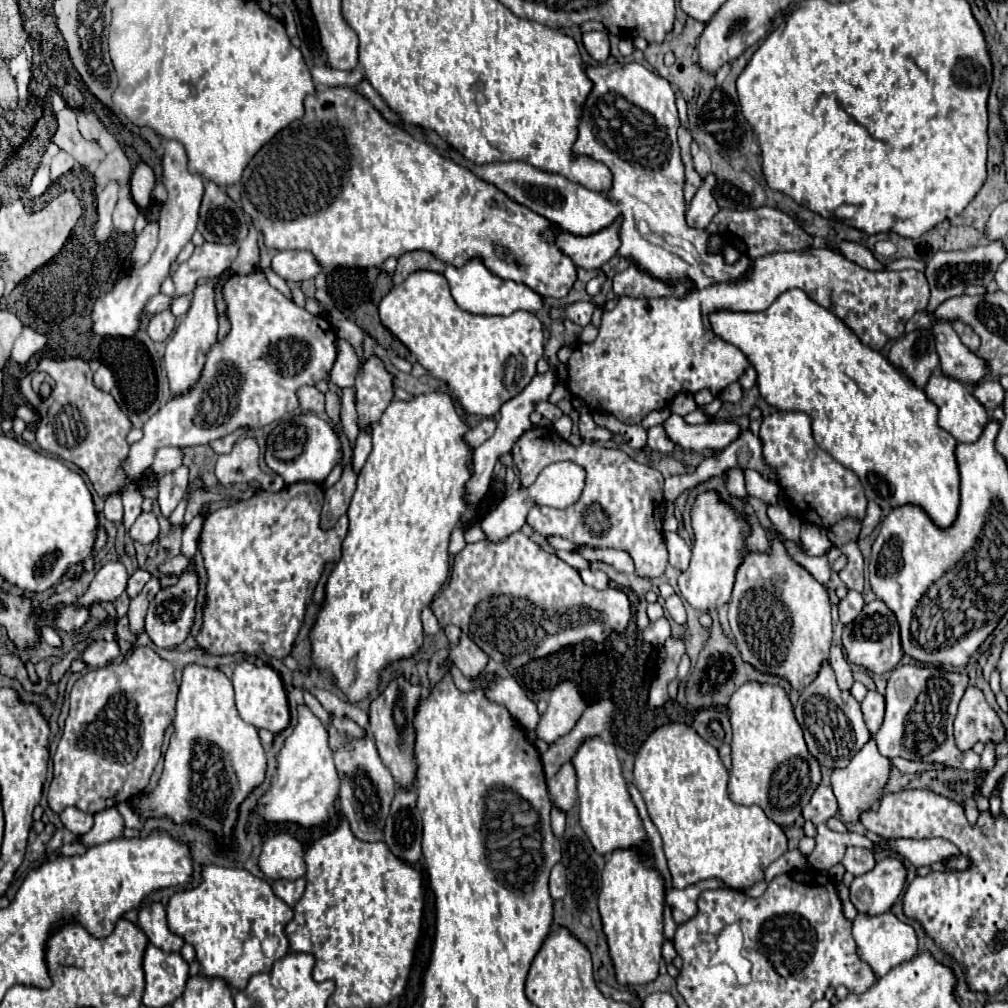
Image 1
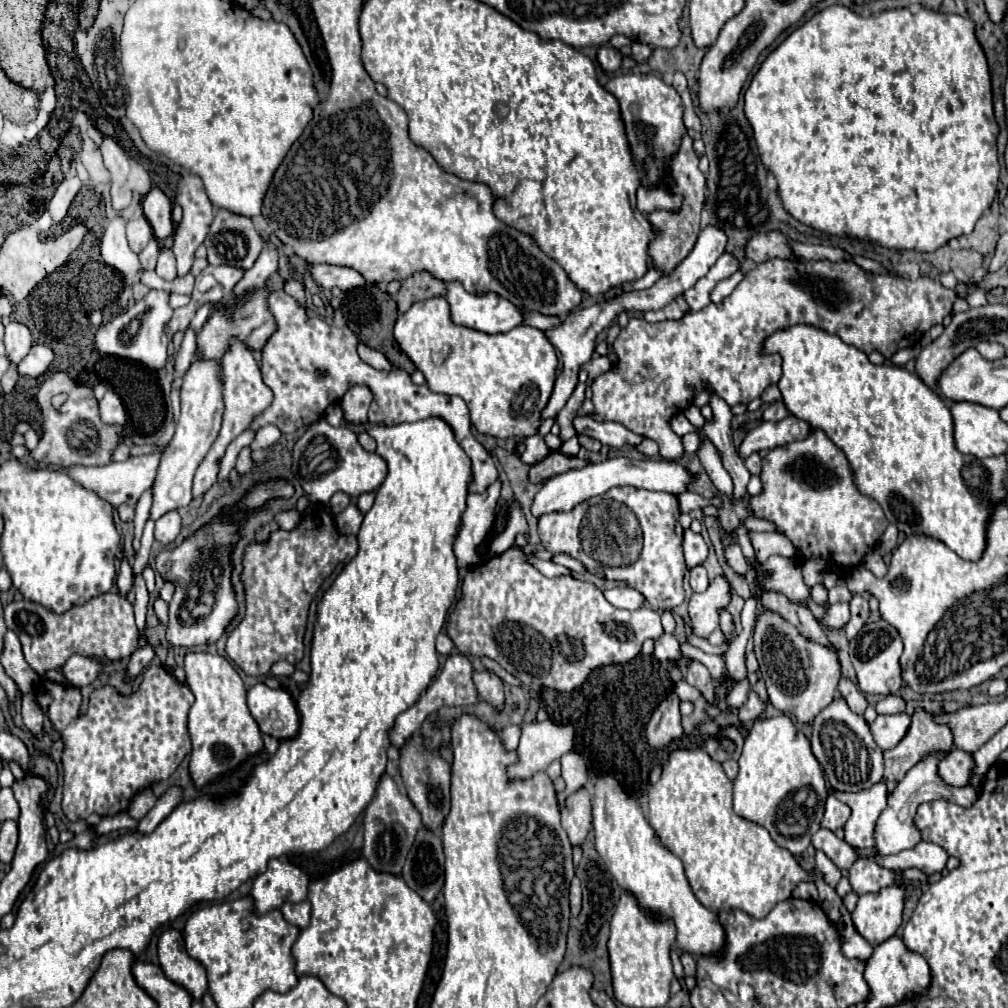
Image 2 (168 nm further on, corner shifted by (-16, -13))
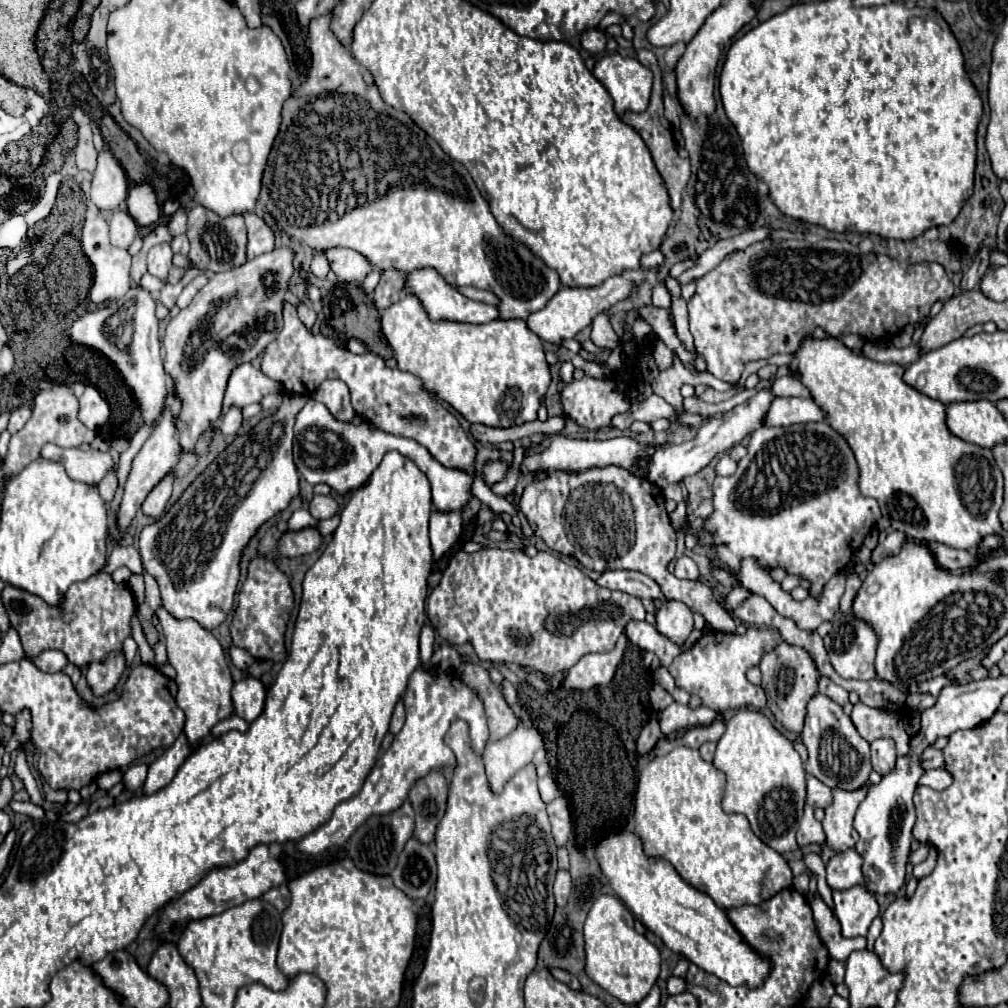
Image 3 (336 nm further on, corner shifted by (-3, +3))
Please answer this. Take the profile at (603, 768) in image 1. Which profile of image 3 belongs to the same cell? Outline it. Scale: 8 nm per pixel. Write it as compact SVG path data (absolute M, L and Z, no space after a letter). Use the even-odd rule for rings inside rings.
M611 832L597 844L595 854L617 898L621 898L635 918L657 934L669 950L689 958L689 962L731 986L747 984L747 988L759 988L767 980L773 970L771 958L759 956L759 952L741 938L729 916L717 908L705 892L687 884L667 860L645 856L643 844L633 832Z

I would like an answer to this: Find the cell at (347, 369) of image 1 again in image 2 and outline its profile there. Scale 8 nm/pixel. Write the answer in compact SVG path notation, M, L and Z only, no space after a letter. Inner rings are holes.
M356 384L356 388L350 388L344 398L340 400L340 406L344 408L346 422L350 424L364 424L368 422L368 406L372 402L372 390Z

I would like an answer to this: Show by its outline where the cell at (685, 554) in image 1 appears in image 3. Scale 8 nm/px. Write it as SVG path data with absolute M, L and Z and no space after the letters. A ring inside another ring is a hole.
M681 556L675 562L673 574L677 578L681 578L681 580L699 580L699 568L697 568L697 564L689 556Z

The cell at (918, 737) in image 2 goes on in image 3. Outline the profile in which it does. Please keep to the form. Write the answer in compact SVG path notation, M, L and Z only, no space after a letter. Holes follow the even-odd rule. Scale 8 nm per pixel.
M881 738L881 740L871 742L871 764L877 774L885 776L887 772L893 772L895 760L897 760L897 752L895 752L893 740Z

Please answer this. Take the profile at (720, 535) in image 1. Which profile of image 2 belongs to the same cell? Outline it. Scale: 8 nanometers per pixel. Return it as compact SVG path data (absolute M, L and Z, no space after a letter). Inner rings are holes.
M716 576L704 592L690 596L690 622L696 636L708 638L720 626L720 608L728 608L732 600L732 586L726 576Z

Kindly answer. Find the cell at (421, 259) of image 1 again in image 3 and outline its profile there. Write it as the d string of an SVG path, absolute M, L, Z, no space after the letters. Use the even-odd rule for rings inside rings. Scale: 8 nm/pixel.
M385 270L381 274L381 280L373 292L373 304L379 312L395 304L405 294L405 274L397 270Z

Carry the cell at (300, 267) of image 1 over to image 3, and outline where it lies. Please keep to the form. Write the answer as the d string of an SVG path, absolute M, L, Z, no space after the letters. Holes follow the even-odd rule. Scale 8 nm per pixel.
M329 248L327 260L331 264L331 270L337 274L337 278L353 284L363 282L365 276L373 270L371 262L363 254L349 248Z

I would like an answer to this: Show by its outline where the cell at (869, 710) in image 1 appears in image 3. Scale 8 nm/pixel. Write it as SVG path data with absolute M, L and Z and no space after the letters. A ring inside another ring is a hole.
M857 702L853 706L851 720L853 720L857 732L867 742L877 740L877 738L891 738L897 746L897 756L907 756L909 734L903 728L903 714L877 710L877 708L865 706L863 702Z

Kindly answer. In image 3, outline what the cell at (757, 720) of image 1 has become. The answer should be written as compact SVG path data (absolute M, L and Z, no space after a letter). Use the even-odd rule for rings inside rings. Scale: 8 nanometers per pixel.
M737 710L727 722L725 734L717 742L713 766L725 772L727 788L723 796L723 810L747 816L751 830L775 852L799 850L795 832L803 816L805 804L805 770L803 760L793 744L773 728L765 714L755 710ZM789 792L789 794L769 794Z

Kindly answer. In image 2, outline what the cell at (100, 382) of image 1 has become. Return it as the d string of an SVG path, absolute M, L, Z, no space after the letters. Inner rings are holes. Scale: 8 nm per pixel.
M108 390L104 394L104 398L100 400L100 416L106 424L124 424L126 422L124 404L114 390Z

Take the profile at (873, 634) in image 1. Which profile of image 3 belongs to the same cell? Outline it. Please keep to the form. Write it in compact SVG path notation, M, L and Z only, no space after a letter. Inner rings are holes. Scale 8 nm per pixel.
M835 614L831 620L833 628L831 632L823 638L829 660L835 668L835 672L841 678L857 678L857 680L873 680L875 678L875 668L873 668L873 658L875 658L875 648L877 648L877 634L875 630L865 624L863 620L855 618L853 614Z

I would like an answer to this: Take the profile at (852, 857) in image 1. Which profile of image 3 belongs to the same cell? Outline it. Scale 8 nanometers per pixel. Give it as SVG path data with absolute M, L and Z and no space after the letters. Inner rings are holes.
M851 848L845 854L835 854L827 862L827 884L831 890L847 890L863 882L863 858Z

